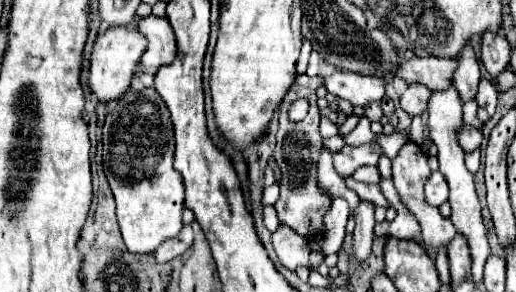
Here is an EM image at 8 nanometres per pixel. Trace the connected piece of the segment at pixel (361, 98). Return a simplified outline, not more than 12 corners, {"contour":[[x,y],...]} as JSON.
{"contour":[[350,71],[324,79],[328,93],[352,105],[380,103],[384,79]]}

